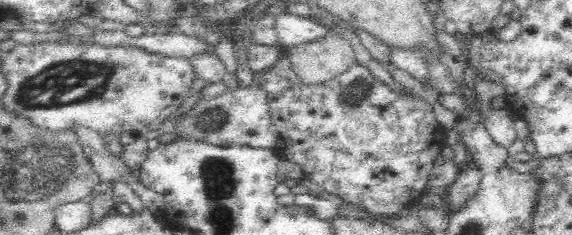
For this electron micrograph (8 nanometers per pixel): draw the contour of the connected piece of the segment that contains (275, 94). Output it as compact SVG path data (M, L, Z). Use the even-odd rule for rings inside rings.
M285 53L270 69L256 75L252 85L265 93L271 118L270 130L276 137L278 154L298 164L307 180L320 185L329 198L338 195L345 203L371 214L394 217L404 205L420 199L426 193L430 171L447 145L447 130L436 119L434 105L422 95L405 86L402 93L396 91L358 62L326 83L306 85L294 73Z

